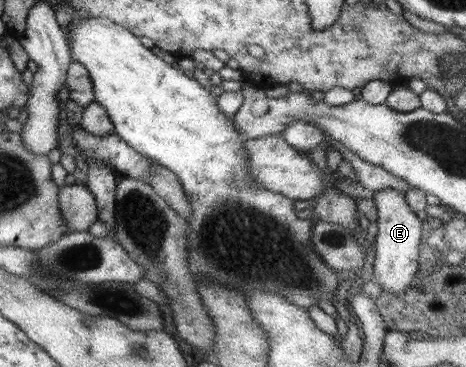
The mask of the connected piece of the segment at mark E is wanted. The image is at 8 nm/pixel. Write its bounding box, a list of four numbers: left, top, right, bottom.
[373,189,424,297]

